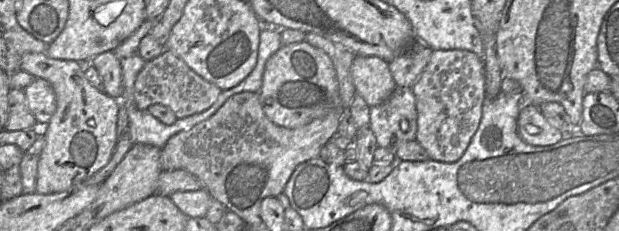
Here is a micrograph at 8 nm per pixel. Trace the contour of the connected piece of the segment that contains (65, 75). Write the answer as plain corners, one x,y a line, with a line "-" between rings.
26,53
20,69
46,80
56,96
56,110
42,128
45,145
37,165
35,192
54,194
84,183
110,160
117,137
120,100
94,88
86,79
80,62
53,59
45,53

